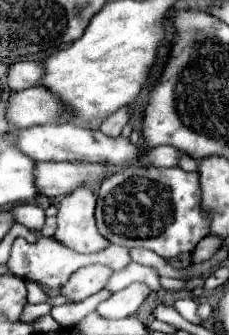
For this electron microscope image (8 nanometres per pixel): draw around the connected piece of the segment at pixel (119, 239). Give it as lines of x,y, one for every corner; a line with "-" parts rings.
128,166
102,180
96,200
96,228
110,242
126,248
146,248
170,258
192,252
208,234
208,218
200,210
196,172
172,168

